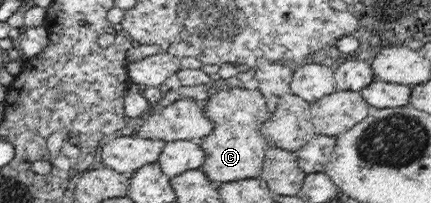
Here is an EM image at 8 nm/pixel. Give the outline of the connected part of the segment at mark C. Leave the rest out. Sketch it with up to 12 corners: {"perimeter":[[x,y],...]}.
{"perimeter":[[260,90],[205,96],[213,130],[201,170],[218,185],[258,178],[272,115]]}

